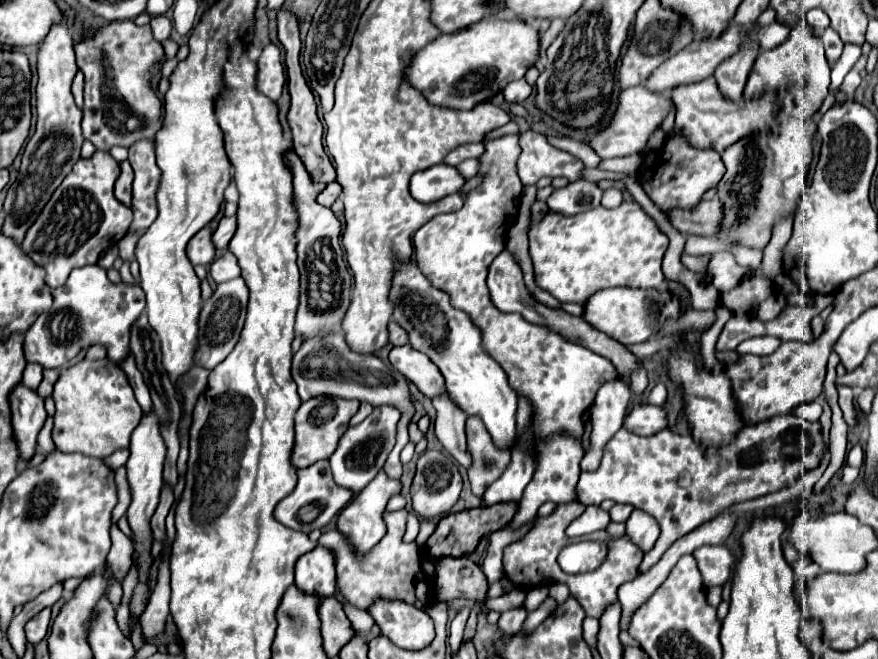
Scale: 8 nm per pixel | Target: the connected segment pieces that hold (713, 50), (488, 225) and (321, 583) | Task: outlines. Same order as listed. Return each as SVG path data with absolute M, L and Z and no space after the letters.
M731 26L723 36L719 36L717 40L693 40L687 48L679 50L675 56L671 56L667 62L663 62L645 82L643 86L649 90L649 92L671 92L673 88L681 86L681 84L693 84L693 82L701 82L705 78L709 78L715 68L725 60L729 58L741 44L741 34L743 30L739 26Z
M509 134L509 136L493 138L493 140L487 140L483 146L485 146L485 152L477 158L479 160L479 172L477 174L481 176L481 184L473 192L465 194L461 210L451 212L451 214L439 214L439 216L431 218L425 226L421 226L413 236L413 244L415 244L415 260L417 260L419 270L427 276L427 280L431 280L431 284L435 288L449 294L449 300L455 308L469 314L469 318L475 322L475 326L479 326L479 330L483 332L483 348L507 372L509 386L517 392L517 396L527 398L533 406L533 416L529 420L527 430L521 434L517 446L511 452L509 466L505 468L503 476L487 488L487 492L483 496L485 504L491 506L491 504L499 504L499 502L519 502L521 500L523 490L531 482L535 468L537 468L537 458L535 458L533 446L539 440L547 440L551 436L573 436L581 442L581 436L583 436L581 416L583 416L583 412L591 406L595 392L599 390L599 384L605 384L607 380L613 380L619 374L615 372L613 364L603 356L599 356L599 354L595 354L583 346L577 346L575 342L565 340L561 334L549 330L547 326L529 324L519 314L499 312L495 308L495 304L491 302L489 292L487 292L487 284L485 284L487 268L493 262L493 258L505 250L505 236L507 236L507 230L511 228L511 224L515 222L519 194L521 194L523 184L517 176L517 158L521 152L517 136Z
M315 546L311 552L299 556L295 564L295 584L303 592L319 596L335 594L335 556L323 546Z

